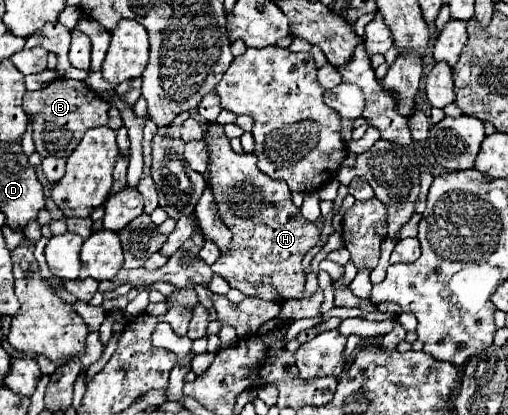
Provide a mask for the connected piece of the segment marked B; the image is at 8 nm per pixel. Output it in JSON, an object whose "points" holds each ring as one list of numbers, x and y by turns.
{"points":[[59,77,57,81,49,83,45,89,25,93,23,109,31,119,33,125,33,141,37,153,41,155,41,169,43,175,55,183,65,173,65,159,73,153,73,149,83,139,83,133,91,127,107,125,107,111,109,103,105,103,97,93,87,89,83,81]]}

